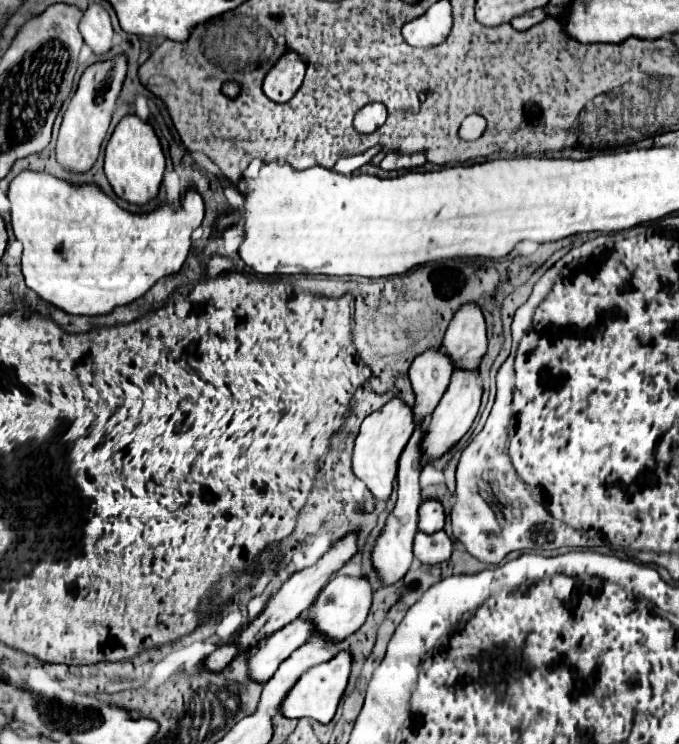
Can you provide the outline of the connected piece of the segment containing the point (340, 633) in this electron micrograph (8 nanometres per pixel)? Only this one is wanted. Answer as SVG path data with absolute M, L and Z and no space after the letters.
M336 575L332 581L328 581L322 587L322 591L314 599L312 607L304 615L312 623L312 637L314 635L324 635L326 641L340 643L364 625L370 605L372 605L372 591L370 591L370 585L364 577Z

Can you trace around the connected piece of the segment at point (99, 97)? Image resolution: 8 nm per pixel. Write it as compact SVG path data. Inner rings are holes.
M118 55L112 61L98 61L84 71L84 75L78 83L78 89L72 95L72 99L64 111L64 119L62 119L62 127L60 127L58 143L56 143L56 159L70 173L86 173L96 163L102 141L108 133L110 113L112 113L116 97L122 89L124 77L126 77L126 57L124 55Z

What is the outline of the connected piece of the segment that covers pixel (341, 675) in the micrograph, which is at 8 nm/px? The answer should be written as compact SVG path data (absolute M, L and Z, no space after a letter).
M340 651L336 657L332 657L330 661L322 663L322 665L310 667L308 671L304 671L300 675L300 679L292 685L292 689L284 697L284 701L280 705L280 713L288 719L310 717L310 719L316 719L320 723L330 723L334 713L336 713L338 701L346 689L350 667L352 667L352 657L350 657L350 653L344 653L344 651Z

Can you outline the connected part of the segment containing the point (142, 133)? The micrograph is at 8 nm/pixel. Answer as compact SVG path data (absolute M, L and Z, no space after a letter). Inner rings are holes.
M126 115L116 131L112 133L108 145L106 145L106 157L104 157L104 171L106 177L114 189L114 193L132 203L132 205L146 205L152 199L156 199L162 183L164 173L164 153L160 147L160 141L152 129L152 125L140 121L136 115Z

